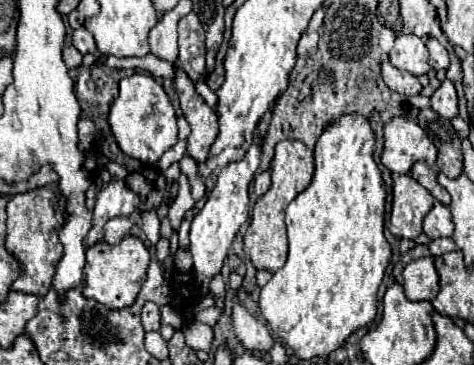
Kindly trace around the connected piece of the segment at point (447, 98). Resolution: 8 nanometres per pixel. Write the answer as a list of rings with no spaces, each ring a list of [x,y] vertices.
[[[443,80],[441,86],[433,92],[431,108],[441,118],[447,118],[447,120],[457,116],[457,94],[455,94],[455,86],[451,84],[451,80]]]

